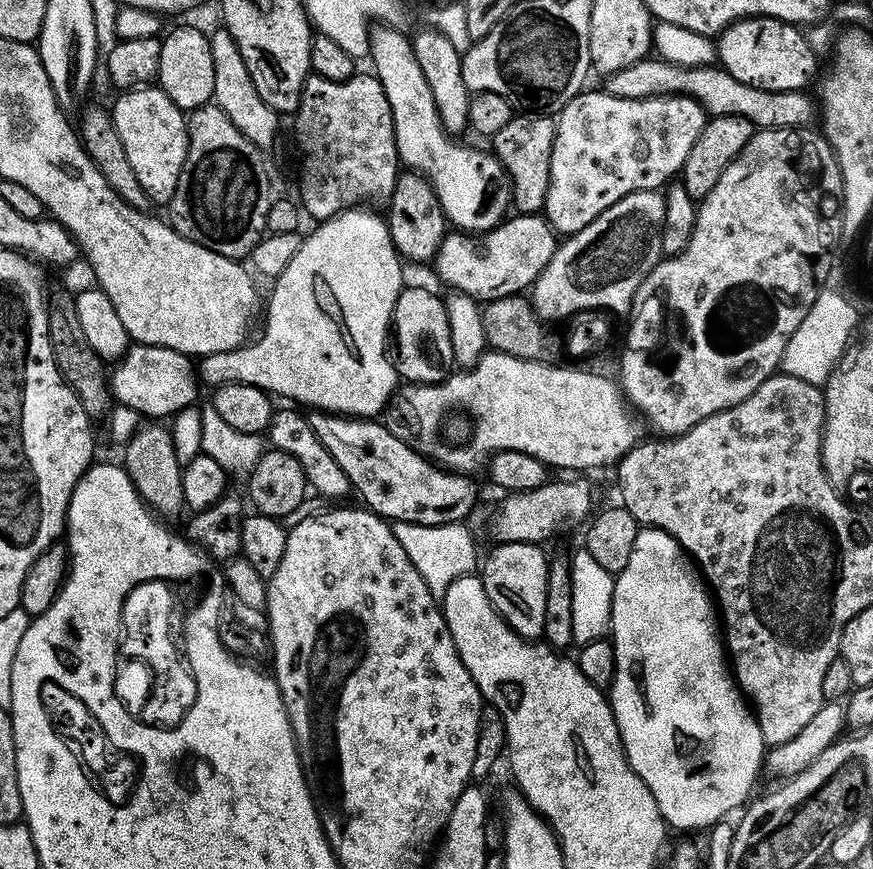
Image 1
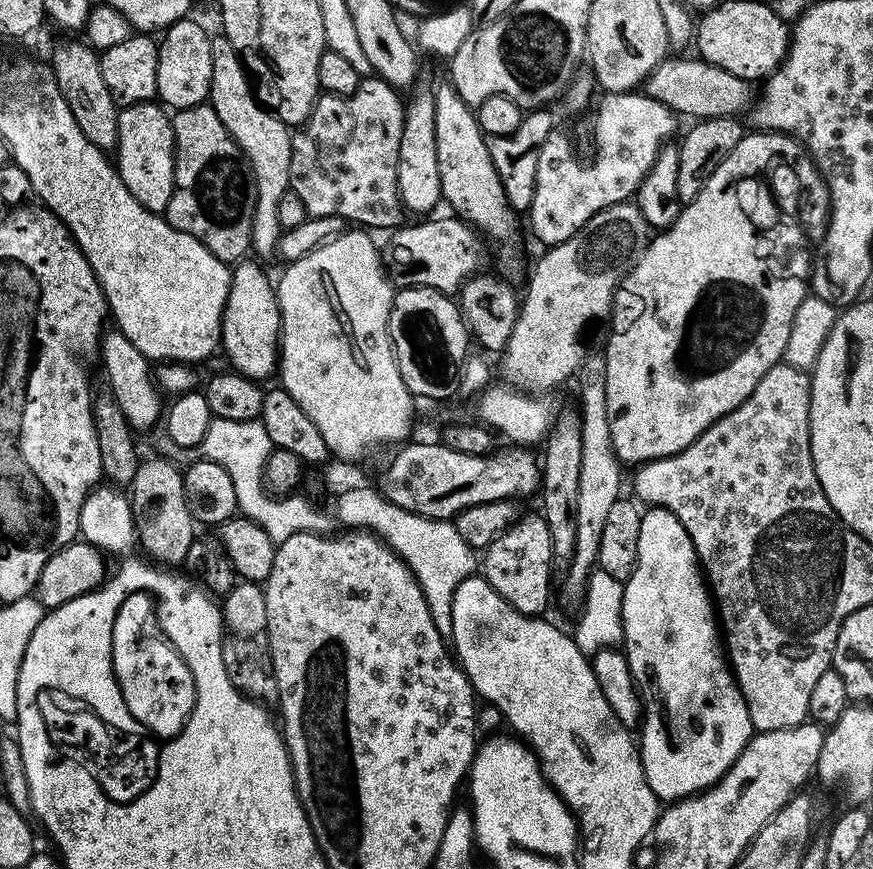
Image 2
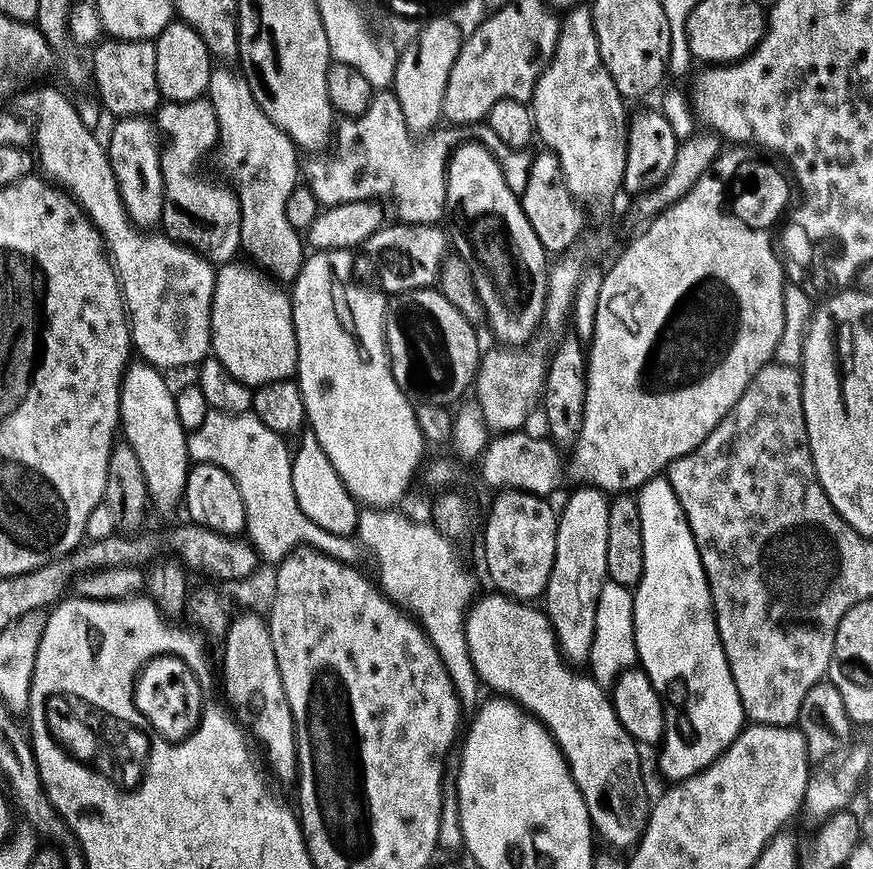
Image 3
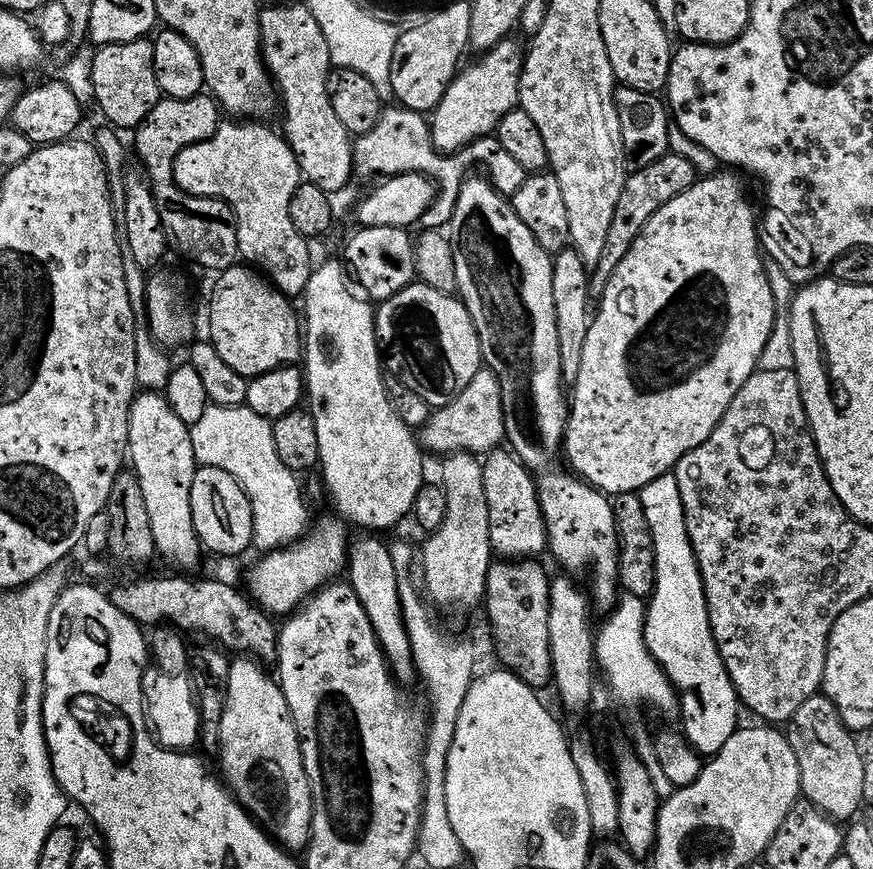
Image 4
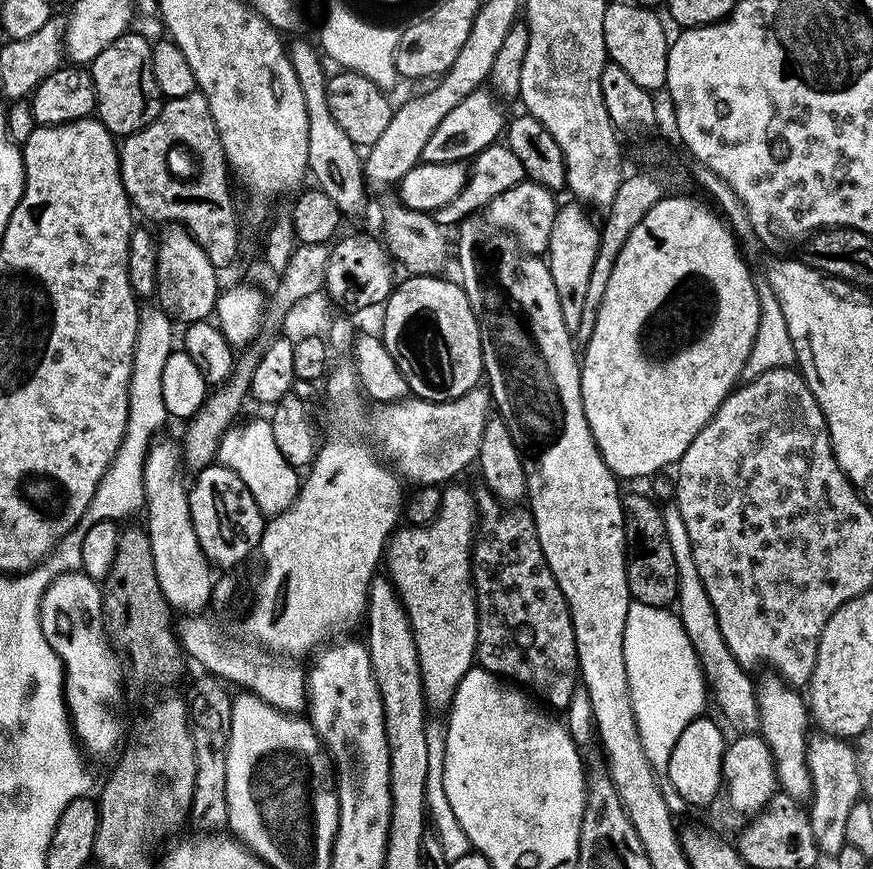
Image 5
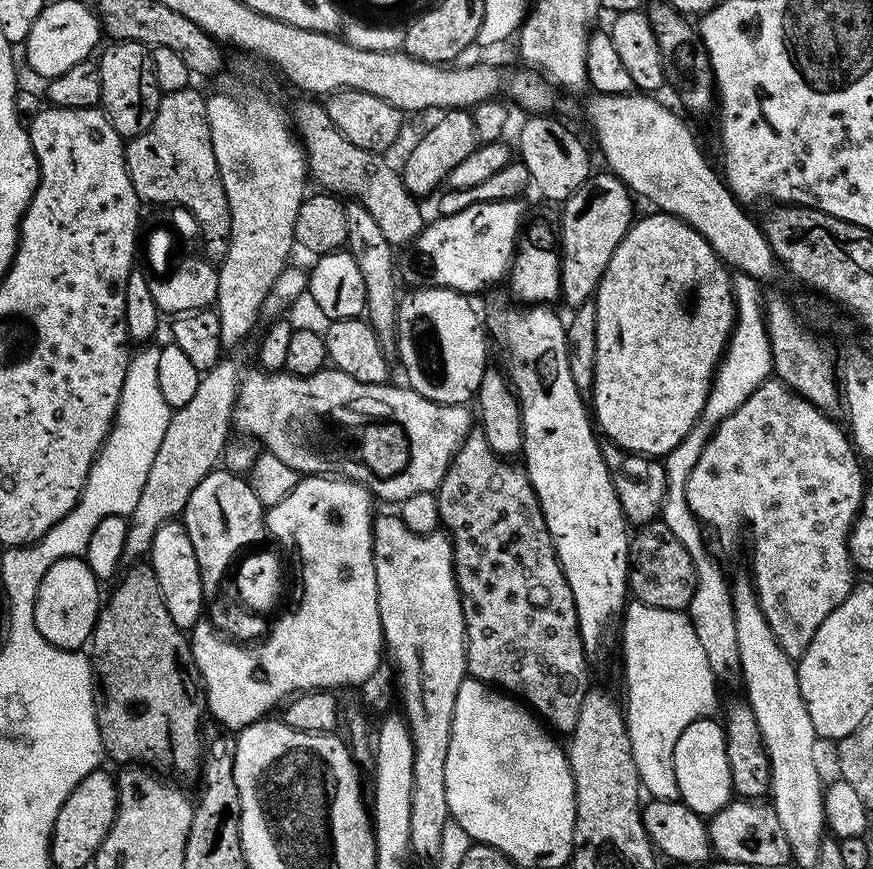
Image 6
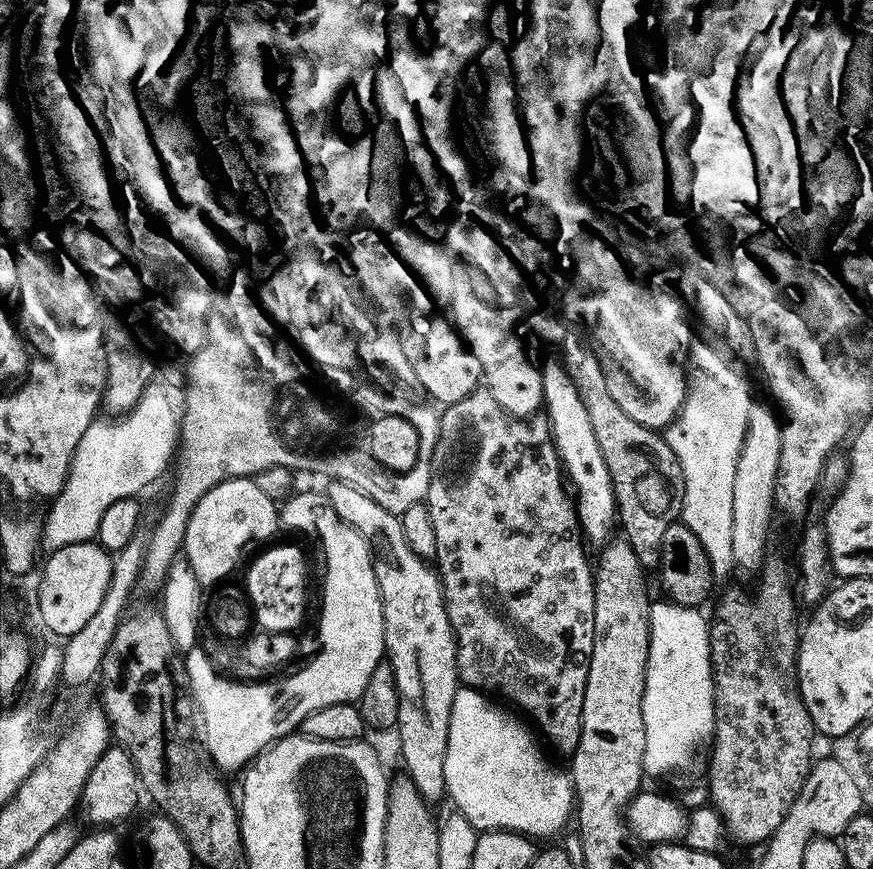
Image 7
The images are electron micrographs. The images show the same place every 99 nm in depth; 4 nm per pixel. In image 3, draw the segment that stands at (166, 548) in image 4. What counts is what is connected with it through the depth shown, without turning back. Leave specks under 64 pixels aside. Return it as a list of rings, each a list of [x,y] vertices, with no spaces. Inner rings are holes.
[[[143,362],[129,363],[124,369],[124,377],[120,383],[120,428],[123,439],[130,446],[134,446],[134,454],[138,454],[138,462],[142,465],[142,474],[146,474],[148,495],[166,507],[172,508],[179,505],[184,499],[184,487],[190,467],[188,454],[188,432],[178,418],[178,406],[173,389],[168,389],[164,381],[165,373]]]

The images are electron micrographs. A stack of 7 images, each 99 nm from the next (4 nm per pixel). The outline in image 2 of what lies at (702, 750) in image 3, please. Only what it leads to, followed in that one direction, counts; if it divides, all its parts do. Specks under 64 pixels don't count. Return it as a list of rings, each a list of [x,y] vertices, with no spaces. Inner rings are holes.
[[[652,506],[644,512],[642,518],[642,530],[638,533],[638,562],[634,574],[624,584],[624,597],[622,598],[622,622],[624,623],[624,638],[622,651],[628,657],[630,674],[634,678],[636,688],[640,692],[640,702],[643,708],[642,719],[638,725],[638,747],[640,750],[640,761],[646,774],[646,782],[650,782],[650,790],[654,790],[657,800],[661,802],[675,802],[685,800],[688,796],[694,796],[697,792],[705,792],[723,778],[734,766],[738,754],[748,744],[754,735],[754,729],[750,722],[750,714],[746,702],[742,698],[740,688],[736,684],[731,667],[726,655],[725,645],[722,643],[722,632],[718,627],[718,612],[714,607],[713,597],[706,583],[706,577],[700,567],[700,560],[696,556],[694,546],[690,542],[690,534],[670,514],[670,510],[659,506]]]

